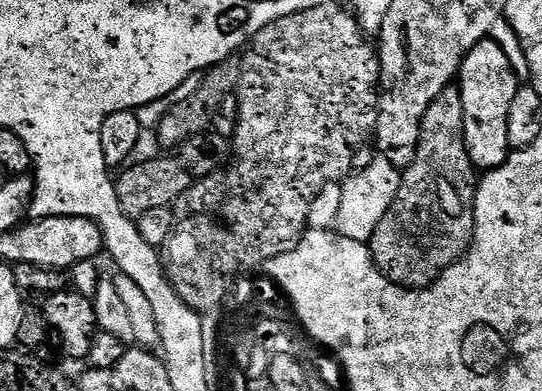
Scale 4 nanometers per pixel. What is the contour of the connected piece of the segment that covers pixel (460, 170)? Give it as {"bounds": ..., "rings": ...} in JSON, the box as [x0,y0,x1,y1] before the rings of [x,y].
{"bounds":[369,86,477,288],"rings":[[[452,86],[441,90],[441,94],[433,98],[429,110],[425,110],[417,158],[413,158],[408,168],[402,169],[397,198],[393,198],[393,206],[389,206],[385,218],[377,222],[377,230],[373,230],[369,247],[381,274],[402,288],[427,288],[445,269],[457,263],[467,253],[475,233],[476,187],[477,169],[465,146],[465,106],[461,106],[458,87]]]}

